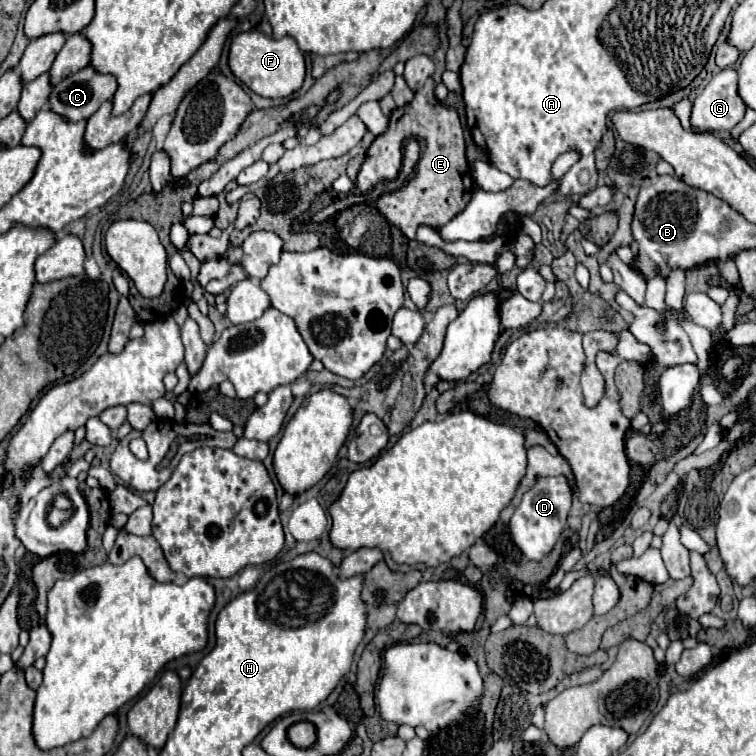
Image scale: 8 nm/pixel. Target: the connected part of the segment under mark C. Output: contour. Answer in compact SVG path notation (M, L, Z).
M84 67L54 85L48 97L48 109L62 115L66 121L84 121L94 115L114 91L116 79L112 75L100 75L92 67Z

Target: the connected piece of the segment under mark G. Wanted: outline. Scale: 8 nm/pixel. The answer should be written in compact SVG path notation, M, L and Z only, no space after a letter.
M722 69L694 99L690 123L696 131L730 131L744 117L746 105L738 93L738 73Z

